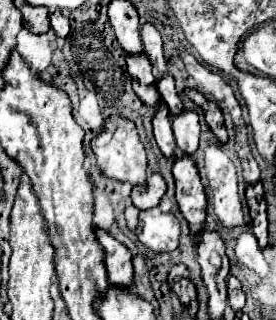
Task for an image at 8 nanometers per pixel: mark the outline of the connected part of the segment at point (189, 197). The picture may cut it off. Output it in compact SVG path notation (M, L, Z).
M191 156L175 158L173 178L175 178L175 184L177 184L179 208L181 208L183 216L189 220L191 234L197 234L205 226L207 198L205 198L205 188L201 184L197 166L191 160Z

